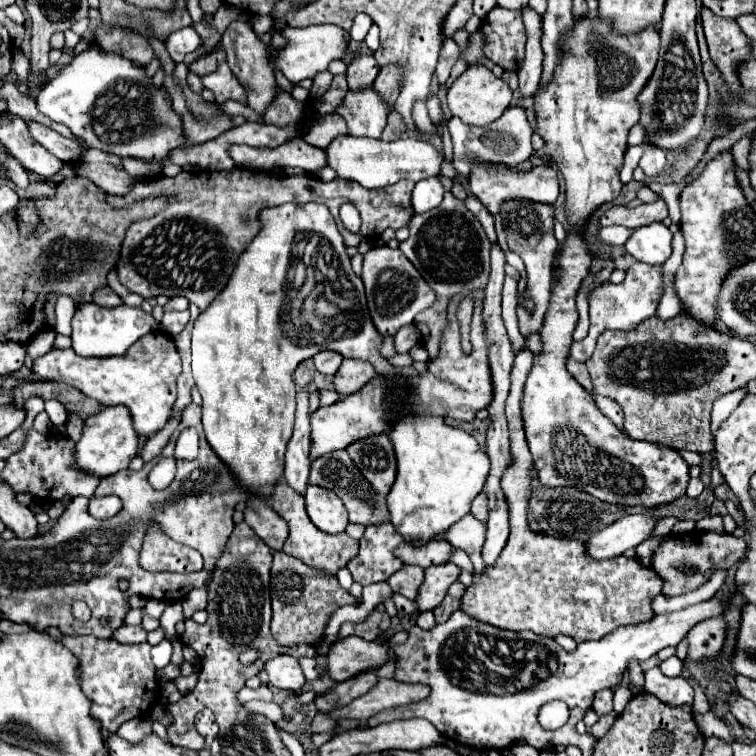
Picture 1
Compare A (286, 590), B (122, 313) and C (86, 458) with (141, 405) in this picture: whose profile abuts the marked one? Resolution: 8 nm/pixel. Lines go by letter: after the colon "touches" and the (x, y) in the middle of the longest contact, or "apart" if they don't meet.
A: apart
B: touches (112, 355)
C: touches (129, 415)

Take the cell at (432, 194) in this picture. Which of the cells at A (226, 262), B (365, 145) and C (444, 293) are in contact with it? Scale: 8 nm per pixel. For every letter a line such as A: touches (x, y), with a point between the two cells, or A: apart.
A: touches (411, 199)
B: touches (426, 178)
C: touches (434, 207)

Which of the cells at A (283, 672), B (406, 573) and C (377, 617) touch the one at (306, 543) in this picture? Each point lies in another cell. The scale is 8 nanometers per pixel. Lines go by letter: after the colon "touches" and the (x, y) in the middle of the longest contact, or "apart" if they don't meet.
A: apart
B: apart
C: apart

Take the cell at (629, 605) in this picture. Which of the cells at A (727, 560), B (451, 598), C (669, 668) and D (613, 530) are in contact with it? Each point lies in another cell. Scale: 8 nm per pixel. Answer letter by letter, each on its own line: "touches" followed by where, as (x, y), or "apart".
A: touches (659, 577)
B: touches (461, 597)
C: apart
D: touches (593, 558)

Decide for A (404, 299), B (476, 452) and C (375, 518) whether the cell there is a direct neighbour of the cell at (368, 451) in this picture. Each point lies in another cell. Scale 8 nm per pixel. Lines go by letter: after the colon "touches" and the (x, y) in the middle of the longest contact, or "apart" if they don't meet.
A: apart
B: touches (395, 459)
C: touches (363, 474)

